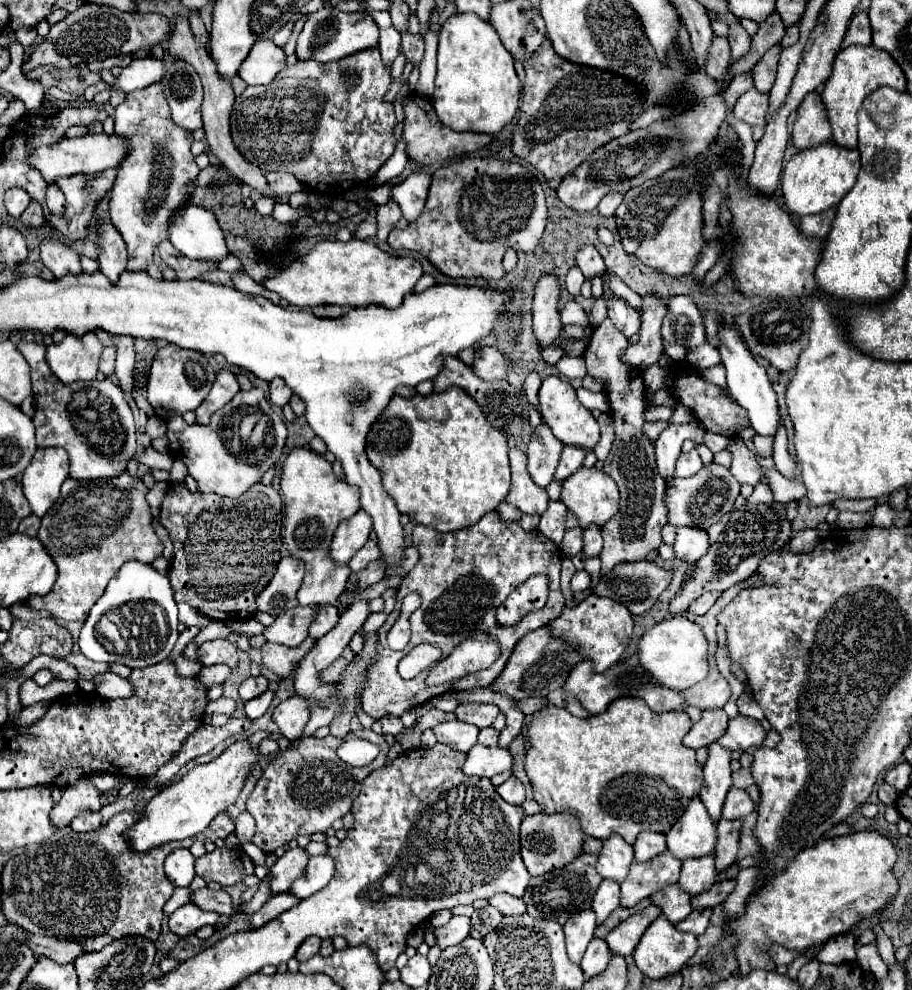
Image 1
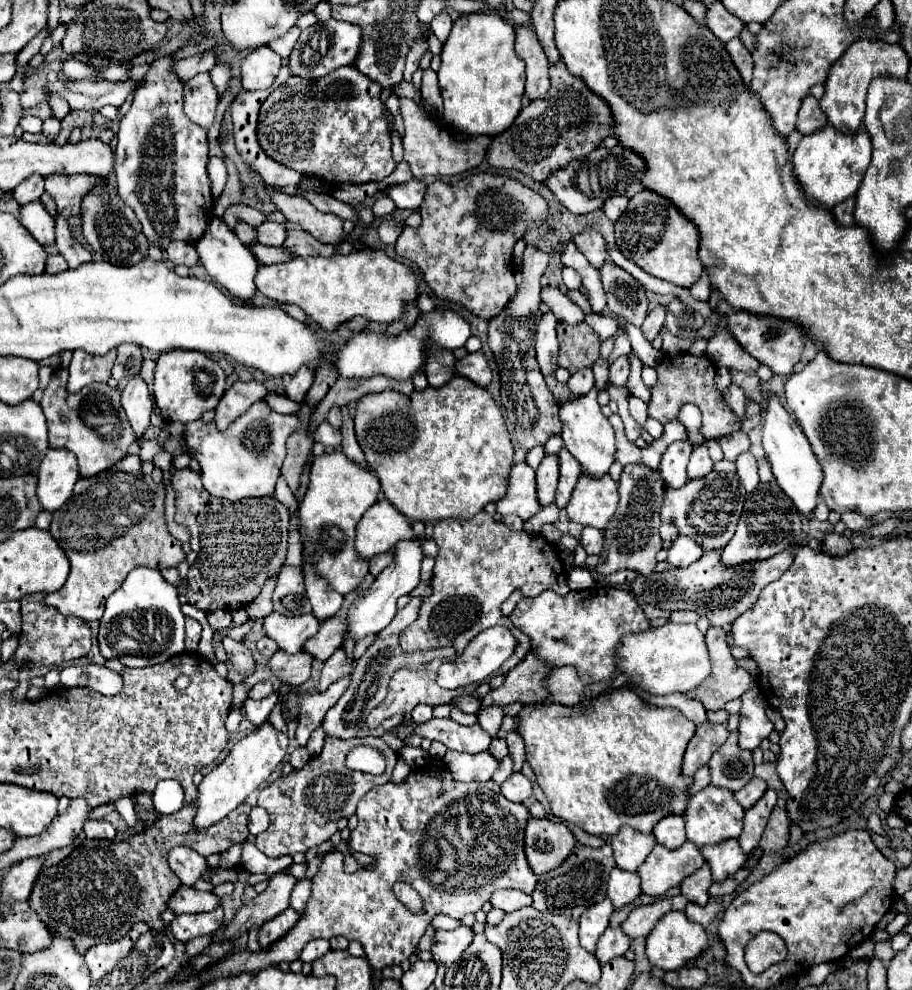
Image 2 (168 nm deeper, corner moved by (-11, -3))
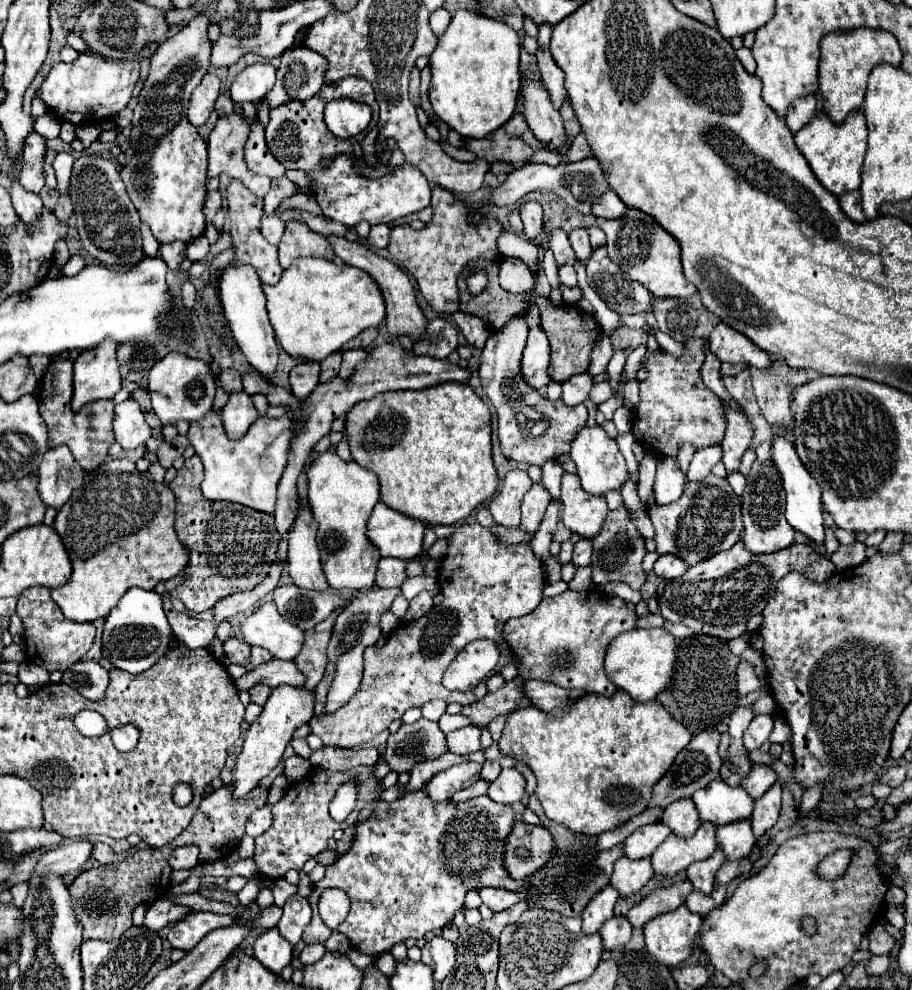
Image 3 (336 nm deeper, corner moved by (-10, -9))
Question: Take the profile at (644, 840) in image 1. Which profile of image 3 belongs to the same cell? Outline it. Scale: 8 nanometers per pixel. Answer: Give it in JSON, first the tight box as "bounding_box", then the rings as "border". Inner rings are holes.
{"bounding_box":[662,798,700,838],"border":[[[680,798],[664,808],[662,822],[666,822],[672,832],[680,838],[690,838],[700,826],[700,816],[692,798]]]}

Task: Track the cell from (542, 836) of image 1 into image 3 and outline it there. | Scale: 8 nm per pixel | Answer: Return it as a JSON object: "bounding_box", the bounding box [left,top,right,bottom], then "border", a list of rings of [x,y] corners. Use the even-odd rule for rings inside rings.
{"bounding_box":[502,822,554,880],"border":[[[516,822],[504,842],[504,860],[502,866],[514,880],[524,880],[526,874],[534,874],[550,860],[550,850],[554,850],[552,834],[542,826],[532,826],[526,822]]]}

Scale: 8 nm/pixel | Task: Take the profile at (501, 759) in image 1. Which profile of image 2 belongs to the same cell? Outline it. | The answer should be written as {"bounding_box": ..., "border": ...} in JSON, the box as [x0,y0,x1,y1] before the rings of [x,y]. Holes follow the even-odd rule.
{"bounding_box":[443,750,499,782],"border":[[[447,750],[443,762],[449,766],[451,774],[459,782],[485,782],[491,780],[495,770],[499,768],[499,760],[493,758],[489,750],[479,754],[463,754],[455,750]]]}

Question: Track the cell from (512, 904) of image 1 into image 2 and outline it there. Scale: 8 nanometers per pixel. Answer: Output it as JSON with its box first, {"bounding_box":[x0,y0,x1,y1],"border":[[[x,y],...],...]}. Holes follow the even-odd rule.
{"bounding_box":[491,890,533,912],"border":[[[495,890],[491,896],[493,908],[499,908],[503,912],[515,912],[523,906],[531,906],[533,900],[529,894],[519,892],[519,890]]]}

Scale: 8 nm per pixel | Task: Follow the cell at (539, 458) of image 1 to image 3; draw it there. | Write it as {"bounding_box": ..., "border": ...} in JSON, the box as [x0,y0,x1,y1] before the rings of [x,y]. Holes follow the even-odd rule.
{"bounding_box":[520,484,550,536],"border":[[[534,484],[528,492],[526,492],[526,496],[524,496],[524,500],[522,500],[522,506],[520,506],[520,510],[522,510],[522,522],[520,522],[520,528],[528,534],[528,536],[532,536],[536,530],[538,530],[538,526],[540,526],[540,522],[542,522],[542,518],[544,518],[544,512],[546,512],[546,508],[548,508],[548,504],[550,504],[550,494],[548,494],[548,490],[542,486],[542,484]]]}

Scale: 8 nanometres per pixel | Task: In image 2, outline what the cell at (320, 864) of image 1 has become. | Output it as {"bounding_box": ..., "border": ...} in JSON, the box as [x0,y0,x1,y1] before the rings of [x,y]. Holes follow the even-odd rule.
{"bounding_box":[291,878,313,912],"border":[[[303,878],[297,882],[297,886],[293,888],[291,894],[291,908],[295,908],[297,912],[303,912],[309,896],[311,896],[311,888],[313,888],[313,878]]]}

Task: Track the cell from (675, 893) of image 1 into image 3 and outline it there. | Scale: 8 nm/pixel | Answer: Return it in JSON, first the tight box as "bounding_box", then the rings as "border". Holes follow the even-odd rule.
{"bounding_box":[686,848,724,894],"border":[[[716,848],[716,852],[710,858],[694,862],[694,864],[688,866],[688,870],[686,870],[688,880],[692,882],[692,886],[696,890],[710,894],[710,890],[714,888],[716,870],[722,866],[722,862],[724,862],[724,852],[722,852],[722,848]]]}

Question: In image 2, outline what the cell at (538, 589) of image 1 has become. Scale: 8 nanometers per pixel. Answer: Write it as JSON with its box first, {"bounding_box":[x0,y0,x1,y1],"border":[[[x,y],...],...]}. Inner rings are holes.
{"bounding_box":[509,586,649,684],"border":[[[595,586],[591,590],[557,596],[547,590],[535,598],[521,598],[509,614],[513,626],[531,638],[533,652],[547,664],[575,666],[585,684],[611,678],[617,668],[617,648],[625,634],[643,632],[649,620],[629,590]]]}

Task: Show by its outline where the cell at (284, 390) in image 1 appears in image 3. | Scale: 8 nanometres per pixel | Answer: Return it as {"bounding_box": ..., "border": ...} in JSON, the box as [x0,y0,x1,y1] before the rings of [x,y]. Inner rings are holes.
{"bounding_box":[290,362,320,398],"border":[[[304,362],[300,366],[296,366],[290,372],[290,386],[292,386],[292,394],[296,394],[296,398],[306,398],[310,396],[310,392],[318,386],[318,376],[320,376],[320,364],[318,362]]]}

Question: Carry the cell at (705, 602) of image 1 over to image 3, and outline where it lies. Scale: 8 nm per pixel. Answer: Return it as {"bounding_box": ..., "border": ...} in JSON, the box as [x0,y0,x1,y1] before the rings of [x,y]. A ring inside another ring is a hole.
{"bounding_box":[636,614,664,628],"border":[[[644,614],[644,616],[638,616],[636,620],[638,628],[660,628],[662,624],[664,624],[664,618],[660,614]]]}

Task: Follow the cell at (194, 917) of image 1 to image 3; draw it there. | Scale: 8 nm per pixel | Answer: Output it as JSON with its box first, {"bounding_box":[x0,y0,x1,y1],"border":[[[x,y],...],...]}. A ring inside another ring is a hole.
{"bounding_box":[168,912,234,952],"border":[[[190,912],[184,920],[176,922],[168,932],[168,942],[172,948],[180,948],[184,952],[190,952],[208,932],[216,928],[232,926],[234,918],[226,914],[214,914],[214,912]]]}

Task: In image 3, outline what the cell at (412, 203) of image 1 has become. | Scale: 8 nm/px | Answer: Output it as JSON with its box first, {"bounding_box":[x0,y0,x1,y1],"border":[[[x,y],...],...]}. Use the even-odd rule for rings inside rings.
{"bounding_box":[308,154,430,226],"border":[[[336,154],[330,164],[308,172],[308,176],[318,188],[314,198],[320,204],[324,216],[346,226],[356,226],[360,220],[366,220],[368,224],[390,224],[398,218],[420,212],[430,204],[430,184],[424,174],[410,164],[398,166],[392,174],[386,174],[378,180],[368,180],[356,176],[352,154]]]}

